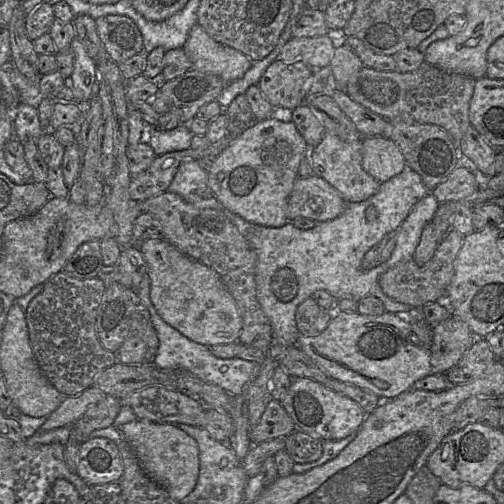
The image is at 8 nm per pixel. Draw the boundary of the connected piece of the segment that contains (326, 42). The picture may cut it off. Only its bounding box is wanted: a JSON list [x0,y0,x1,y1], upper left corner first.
[276,34,334,68]

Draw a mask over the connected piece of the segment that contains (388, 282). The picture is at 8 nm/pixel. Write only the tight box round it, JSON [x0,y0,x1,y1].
[379,230,464,310]

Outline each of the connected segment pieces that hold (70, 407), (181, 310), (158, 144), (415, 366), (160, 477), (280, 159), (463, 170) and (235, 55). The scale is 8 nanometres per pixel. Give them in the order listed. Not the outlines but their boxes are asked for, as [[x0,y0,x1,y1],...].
[[37,387,106,432],[139,237,242,348],[144,123,194,156],[297,311,431,399],[118,419,200,502],[208,118,309,227],[432,167,480,204],[182,23,252,83]]

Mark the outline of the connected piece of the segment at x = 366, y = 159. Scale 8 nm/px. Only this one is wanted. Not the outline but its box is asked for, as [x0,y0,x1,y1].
[362,138,407,182]

